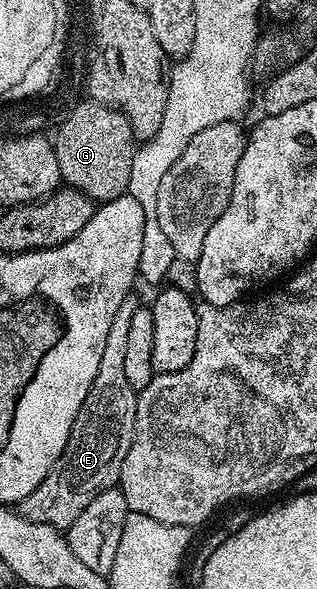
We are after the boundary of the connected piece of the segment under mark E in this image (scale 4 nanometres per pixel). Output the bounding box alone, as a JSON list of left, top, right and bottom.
[18,294,138,532]

